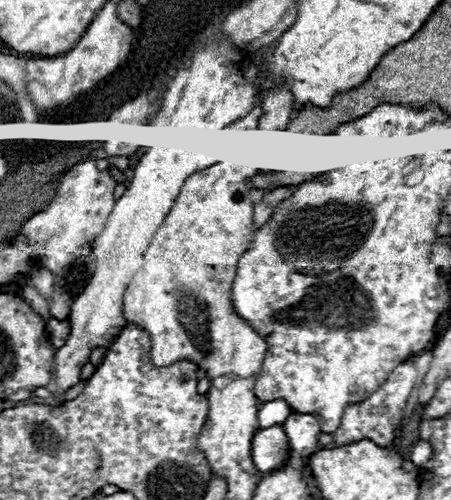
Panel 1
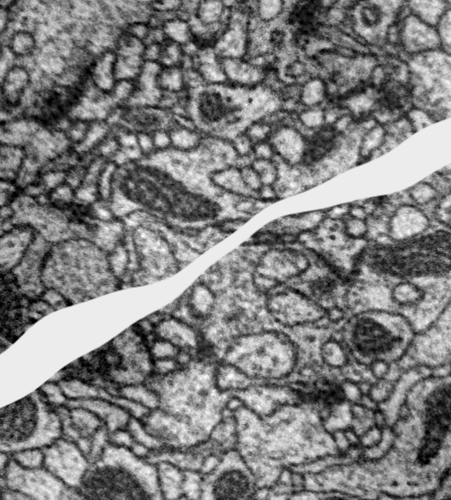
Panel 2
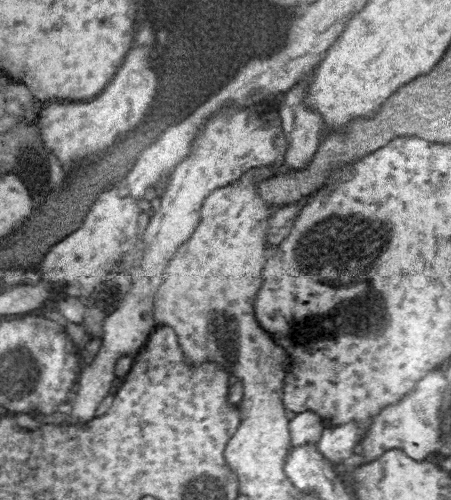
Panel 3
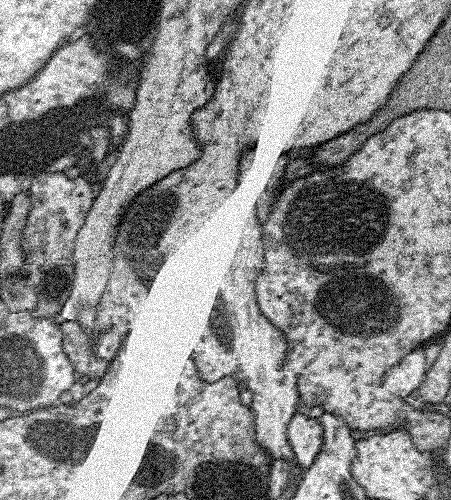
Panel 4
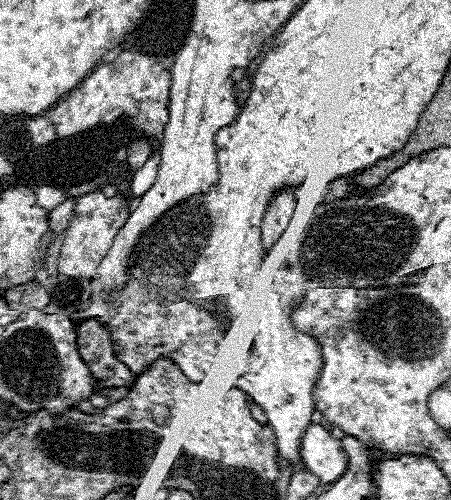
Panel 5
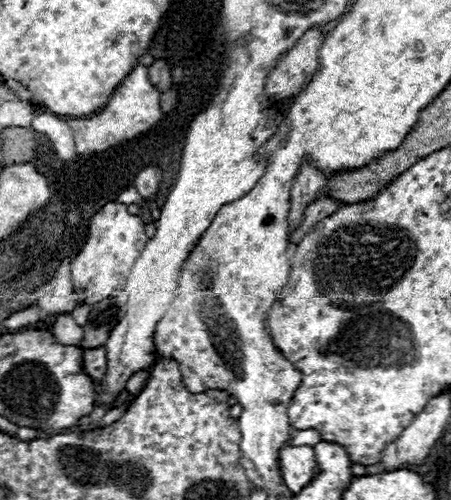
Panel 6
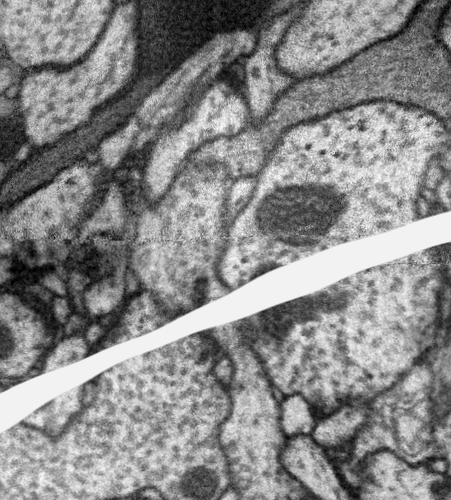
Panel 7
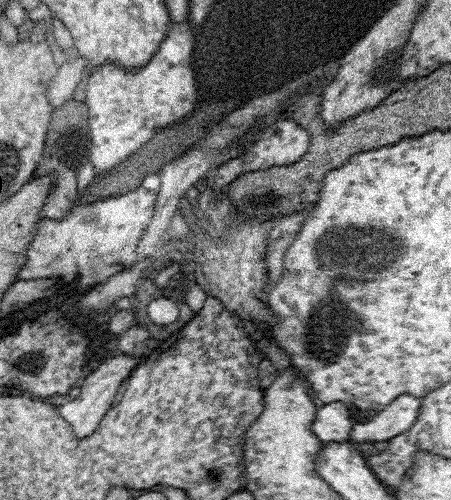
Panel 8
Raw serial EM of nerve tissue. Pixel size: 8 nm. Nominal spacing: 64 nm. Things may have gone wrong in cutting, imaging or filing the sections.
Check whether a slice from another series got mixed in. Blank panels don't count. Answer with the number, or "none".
2

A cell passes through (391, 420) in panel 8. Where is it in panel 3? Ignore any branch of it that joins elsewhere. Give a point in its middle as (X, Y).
(336, 444)

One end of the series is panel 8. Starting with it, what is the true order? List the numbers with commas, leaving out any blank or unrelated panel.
8, 7, 3, 1, 6, 4, 5

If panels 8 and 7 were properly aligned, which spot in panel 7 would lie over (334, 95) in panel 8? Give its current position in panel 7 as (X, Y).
(253, 65)

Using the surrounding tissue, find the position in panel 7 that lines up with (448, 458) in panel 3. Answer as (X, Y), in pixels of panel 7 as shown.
(439, 459)

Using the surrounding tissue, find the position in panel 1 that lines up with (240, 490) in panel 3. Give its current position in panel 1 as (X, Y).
(208, 482)

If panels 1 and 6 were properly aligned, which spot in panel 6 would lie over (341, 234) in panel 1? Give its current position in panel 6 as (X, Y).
(376, 264)

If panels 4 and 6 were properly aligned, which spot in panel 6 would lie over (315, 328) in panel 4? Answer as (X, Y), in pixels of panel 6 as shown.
(336, 364)

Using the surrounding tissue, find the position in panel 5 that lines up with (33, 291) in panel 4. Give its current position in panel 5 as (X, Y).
(49, 297)

